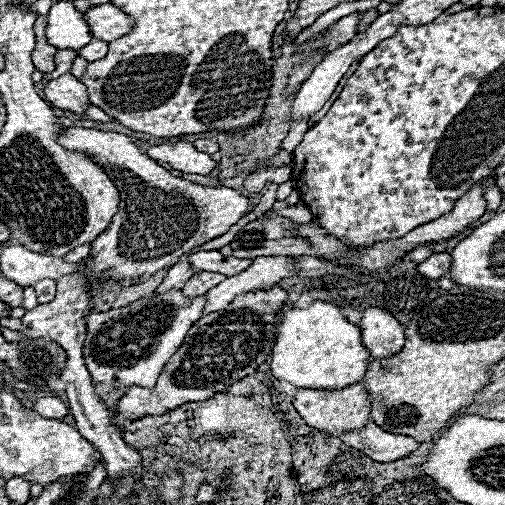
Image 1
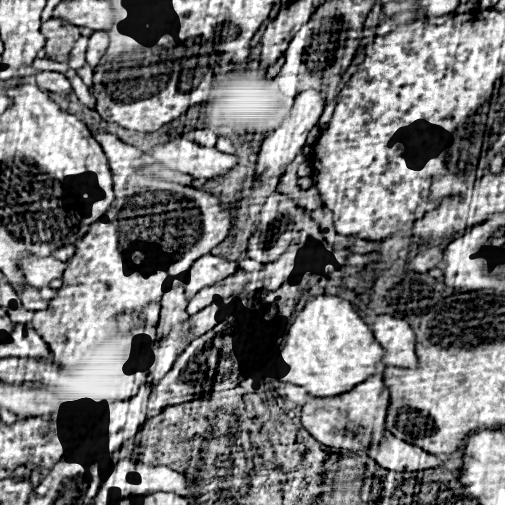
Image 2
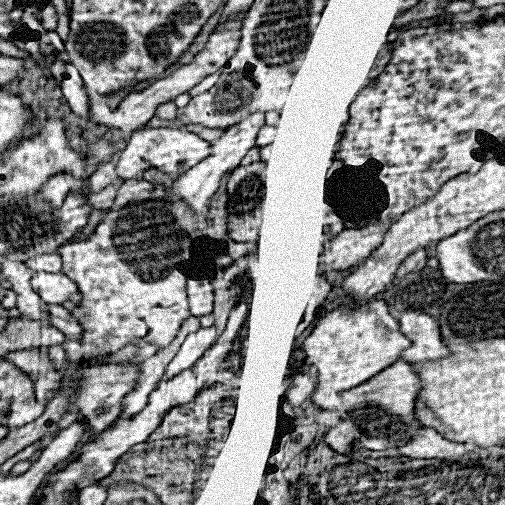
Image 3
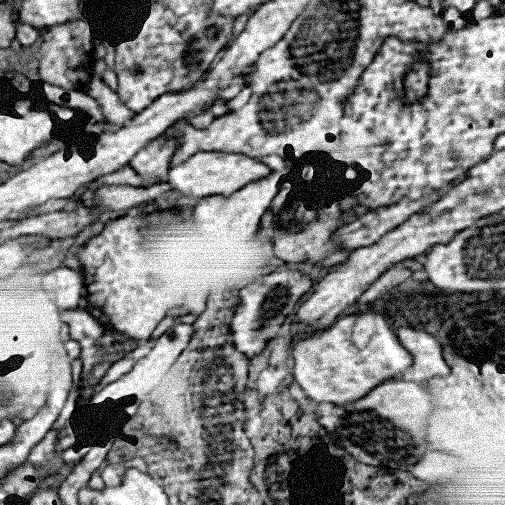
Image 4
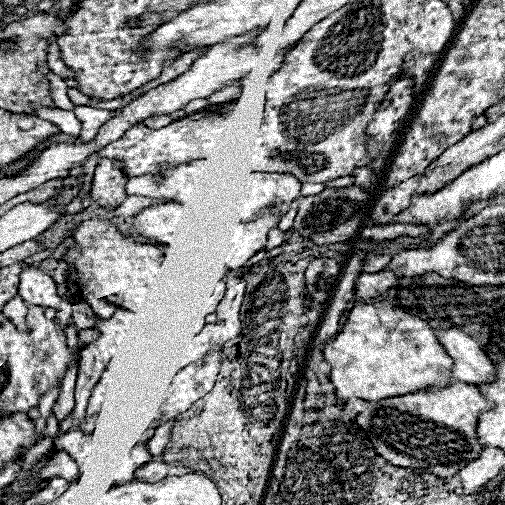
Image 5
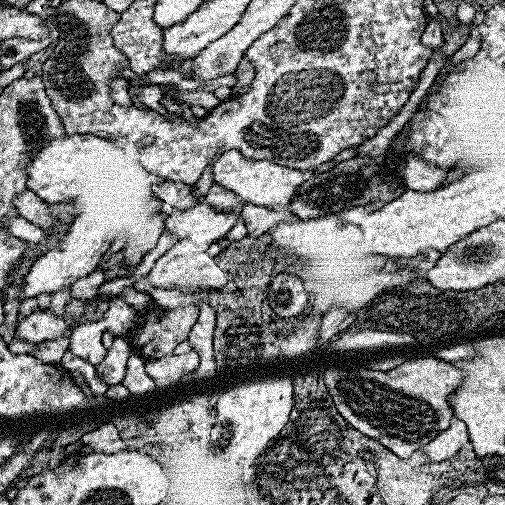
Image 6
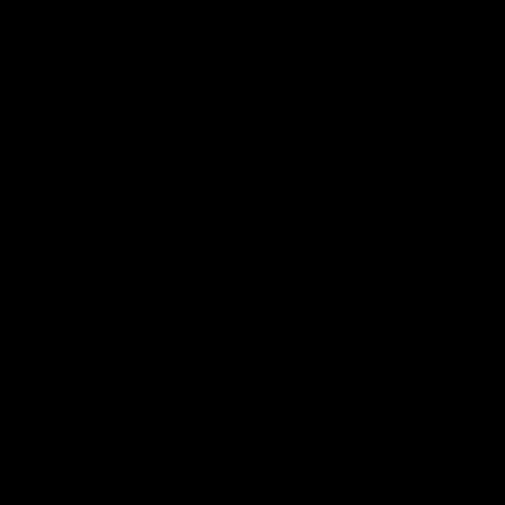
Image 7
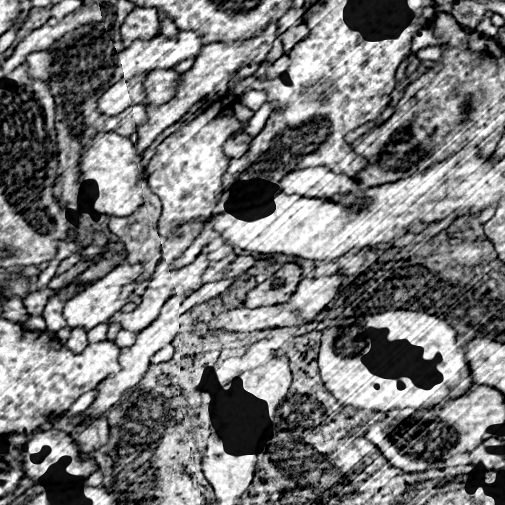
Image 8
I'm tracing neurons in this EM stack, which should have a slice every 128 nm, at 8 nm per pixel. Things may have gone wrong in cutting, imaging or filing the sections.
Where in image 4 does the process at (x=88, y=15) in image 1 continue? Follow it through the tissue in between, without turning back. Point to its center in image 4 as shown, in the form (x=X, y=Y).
(x=61, y=7)

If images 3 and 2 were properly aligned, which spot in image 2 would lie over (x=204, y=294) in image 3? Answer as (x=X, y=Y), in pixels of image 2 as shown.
(x=205, y=282)

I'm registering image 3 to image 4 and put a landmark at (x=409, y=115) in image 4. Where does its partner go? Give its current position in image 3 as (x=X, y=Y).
(x=420, y=117)

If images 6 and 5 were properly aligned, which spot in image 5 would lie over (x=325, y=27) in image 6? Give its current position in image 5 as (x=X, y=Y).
(x=357, y=39)

